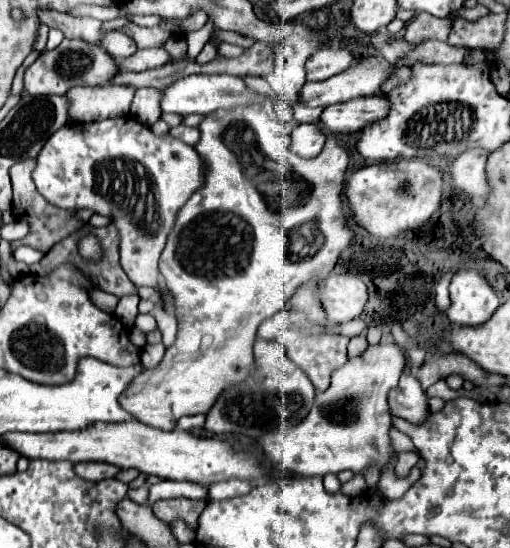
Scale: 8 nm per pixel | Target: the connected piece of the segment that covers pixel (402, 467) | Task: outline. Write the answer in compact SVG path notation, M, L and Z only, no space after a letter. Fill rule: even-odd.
M399 452L397 454L397 466L395 466L395 472L399 476L407 476L409 470L415 466L415 462L419 460L419 456L415 452Z

